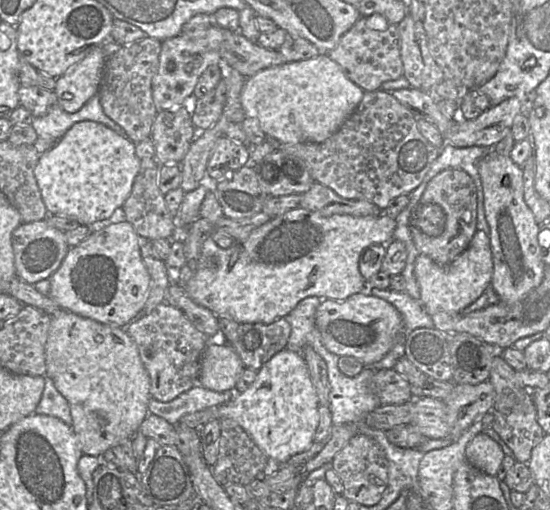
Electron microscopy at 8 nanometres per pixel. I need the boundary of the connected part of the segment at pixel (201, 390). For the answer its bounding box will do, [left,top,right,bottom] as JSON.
[148,383,242,425]

